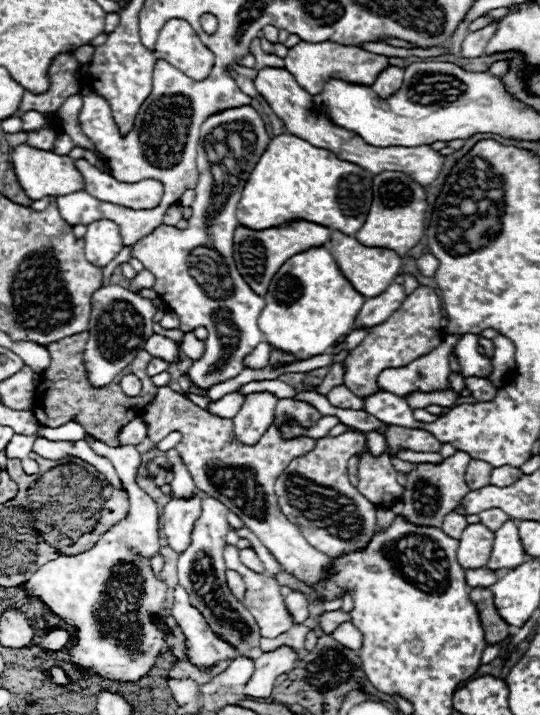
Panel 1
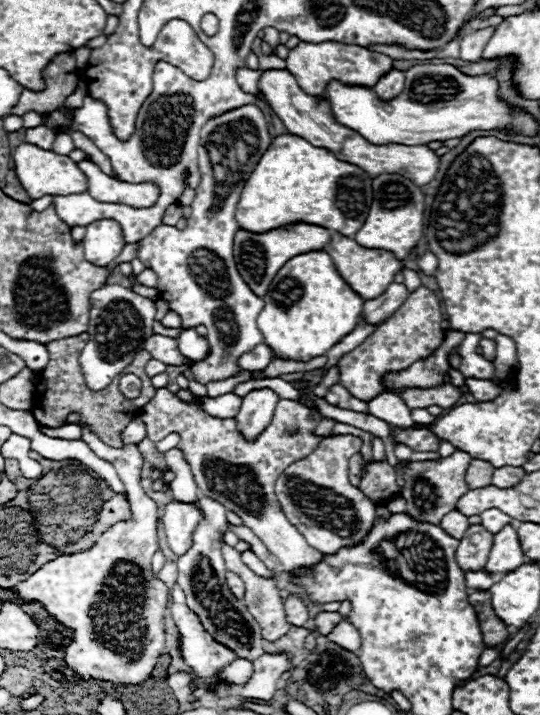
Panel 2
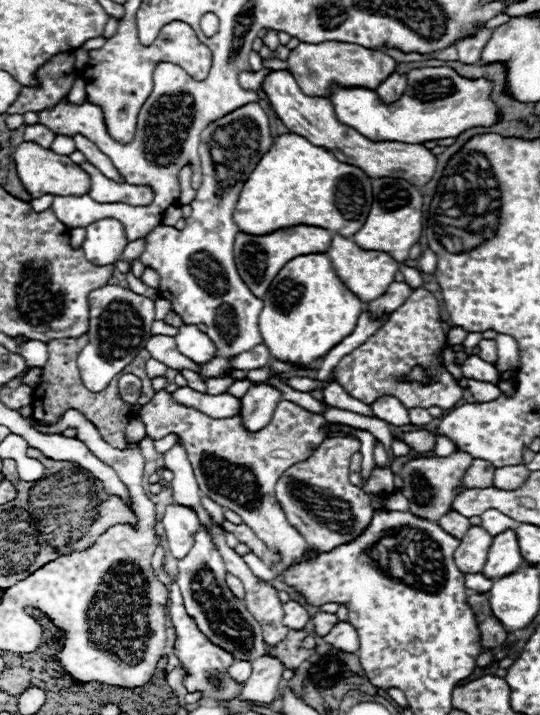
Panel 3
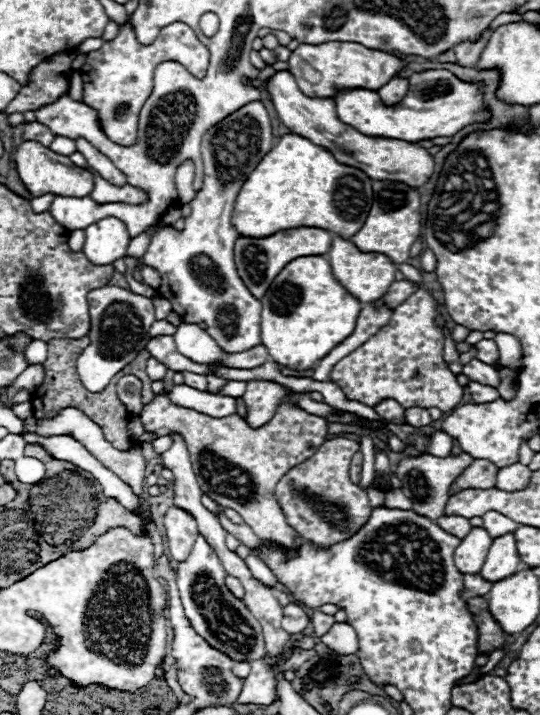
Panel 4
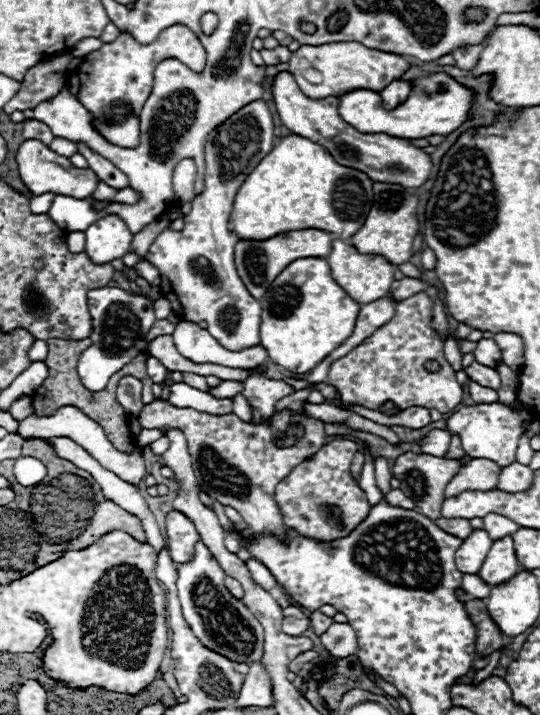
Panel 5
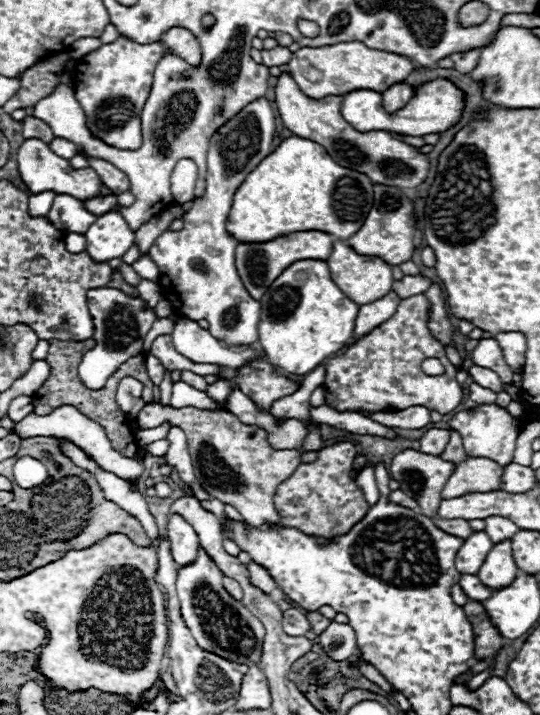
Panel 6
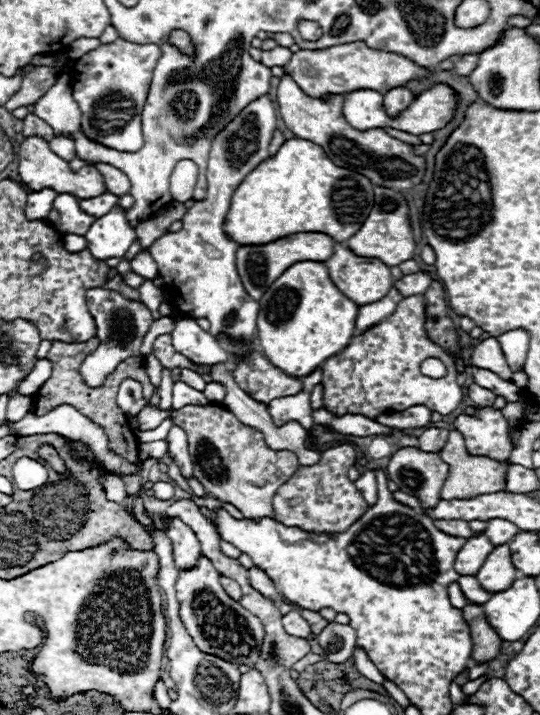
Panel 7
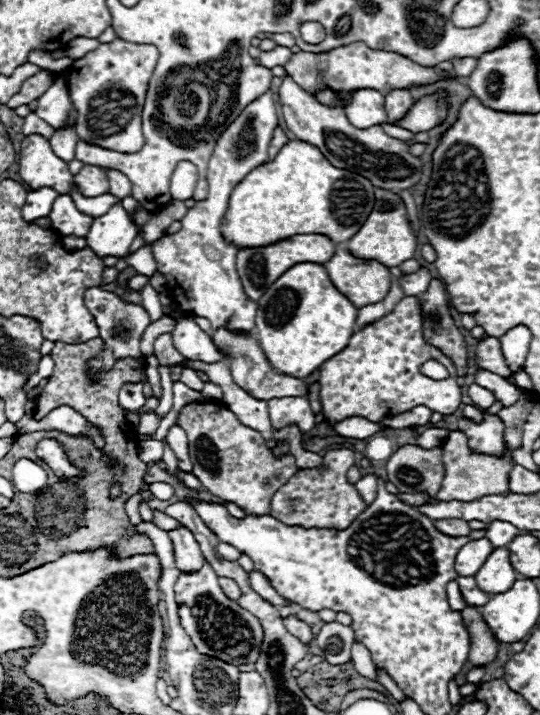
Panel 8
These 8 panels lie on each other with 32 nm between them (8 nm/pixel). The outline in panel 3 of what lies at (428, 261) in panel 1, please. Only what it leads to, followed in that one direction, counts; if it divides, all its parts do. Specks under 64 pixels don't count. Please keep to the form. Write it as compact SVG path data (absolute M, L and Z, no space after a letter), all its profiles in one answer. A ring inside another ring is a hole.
M424 250L422 256L418 258L418 264L420 264L420 270L424 274L434 274L434 270L436 270L436 256L434 256L434 252L432 250Z

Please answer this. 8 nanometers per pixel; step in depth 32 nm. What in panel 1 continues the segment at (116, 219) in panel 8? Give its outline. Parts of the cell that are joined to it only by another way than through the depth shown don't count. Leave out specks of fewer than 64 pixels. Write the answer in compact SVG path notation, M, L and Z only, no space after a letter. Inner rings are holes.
M98 220L88 224L88 232L84 236L84 252L88 262L92 262L94 266L106 266L118 256L122 248L124 244L116 222Z

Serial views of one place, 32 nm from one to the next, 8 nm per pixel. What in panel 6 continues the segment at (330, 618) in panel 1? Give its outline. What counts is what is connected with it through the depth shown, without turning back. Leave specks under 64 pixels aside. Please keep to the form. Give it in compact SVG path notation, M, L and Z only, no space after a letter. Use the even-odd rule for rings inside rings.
M306 612L306 618L308 618L314 634L322 634L328 628L328 624L330 624L330 620L324 618L320 612Z

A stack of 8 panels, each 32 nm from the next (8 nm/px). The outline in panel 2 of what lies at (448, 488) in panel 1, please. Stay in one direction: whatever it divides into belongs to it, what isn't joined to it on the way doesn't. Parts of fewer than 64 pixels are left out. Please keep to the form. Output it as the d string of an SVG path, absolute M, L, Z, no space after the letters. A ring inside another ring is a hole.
M456 450L448 458L438 458L438 460L422 460L422 462L408 462L408 466L402 470L404 476L404 488L402 496L406 498L408 506L406 512L412 518L422 518L422 522L434 522L440 524L442 516L446 516L450 510L454 510L456 500L466 494L468 486L464 482L466 468L470 466L472 458L470 454Z

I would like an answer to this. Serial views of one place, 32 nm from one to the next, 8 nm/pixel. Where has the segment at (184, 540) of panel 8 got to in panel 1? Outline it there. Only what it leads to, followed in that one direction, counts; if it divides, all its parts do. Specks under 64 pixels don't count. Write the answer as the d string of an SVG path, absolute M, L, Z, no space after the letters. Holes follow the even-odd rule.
M196 494L192 500L172 498L164 508L162 526L170 548L178 554L182 554L190 546L192 528L194 522L200 518L200 510L202 510L200 500L202 500L200 494Z

